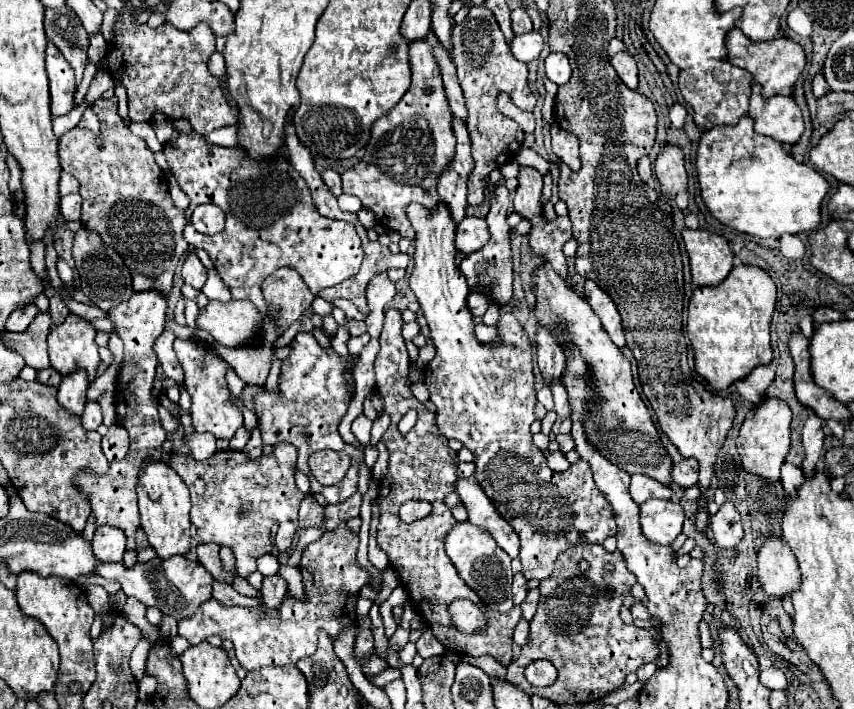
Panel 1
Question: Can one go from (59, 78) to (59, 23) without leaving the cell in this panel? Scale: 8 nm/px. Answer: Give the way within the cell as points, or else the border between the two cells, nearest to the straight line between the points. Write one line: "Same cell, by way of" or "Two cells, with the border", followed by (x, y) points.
Two cells, with the border (49, 40), (56, 45), (58, 51), (64, 55), (65, 60), (72, 66), (77, 86)

